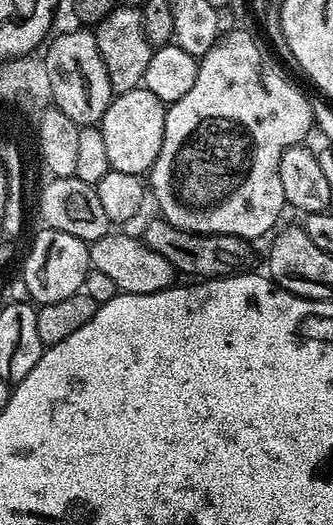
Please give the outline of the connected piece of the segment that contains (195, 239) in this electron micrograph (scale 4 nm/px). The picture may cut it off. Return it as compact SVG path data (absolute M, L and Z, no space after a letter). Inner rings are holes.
M155 218L146 228L144 239L147 246L156 250L158 254L164 254L168 262L174 267L175 273L186 278L201 278L214 280L217 276L237 276L239 272L247 271L254 260L254 252L251 241L242 240L239 236L228 234L200 234L180 230L172 226L168 221Z

